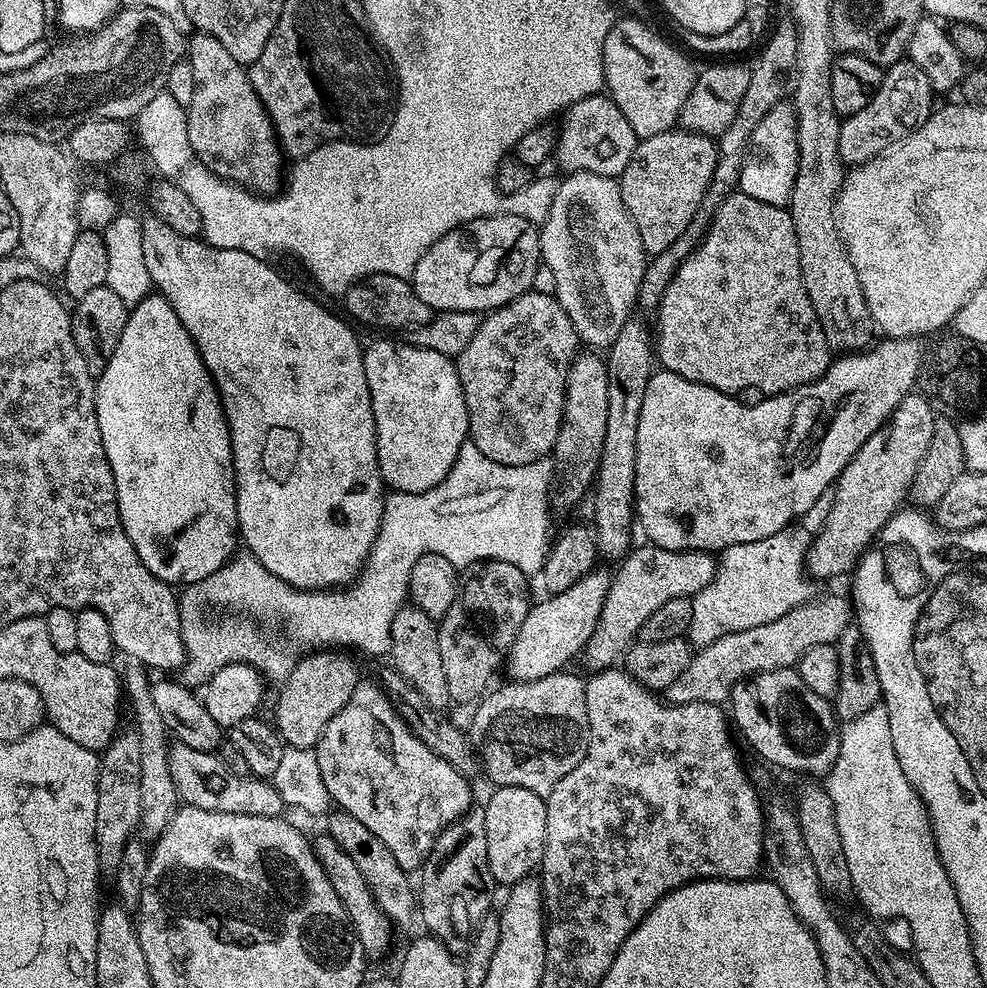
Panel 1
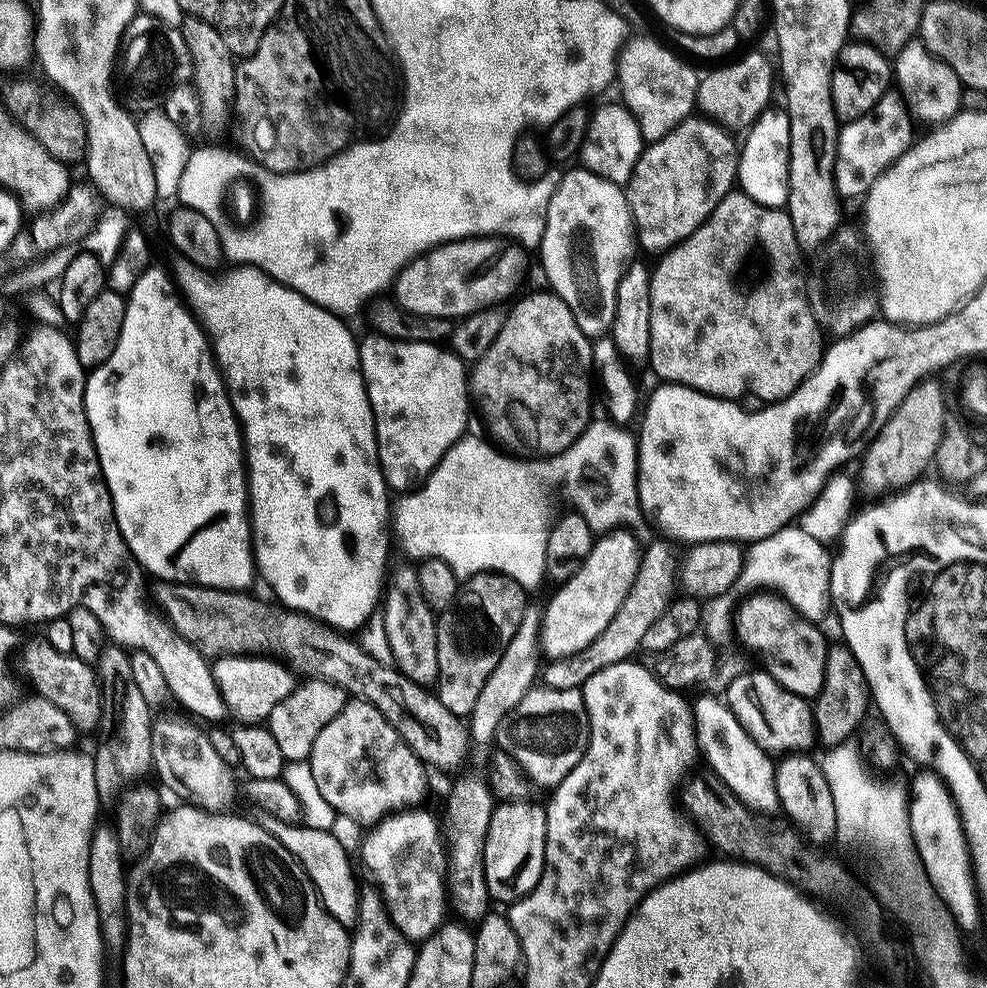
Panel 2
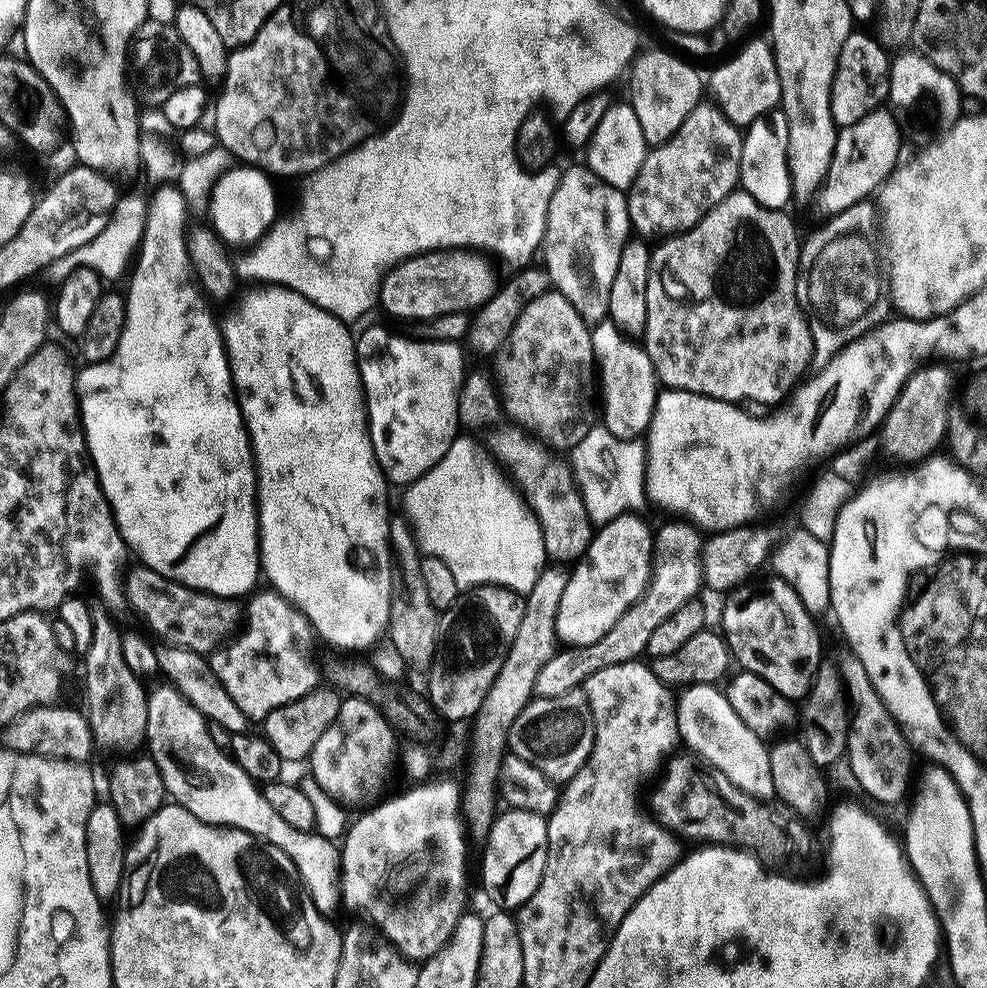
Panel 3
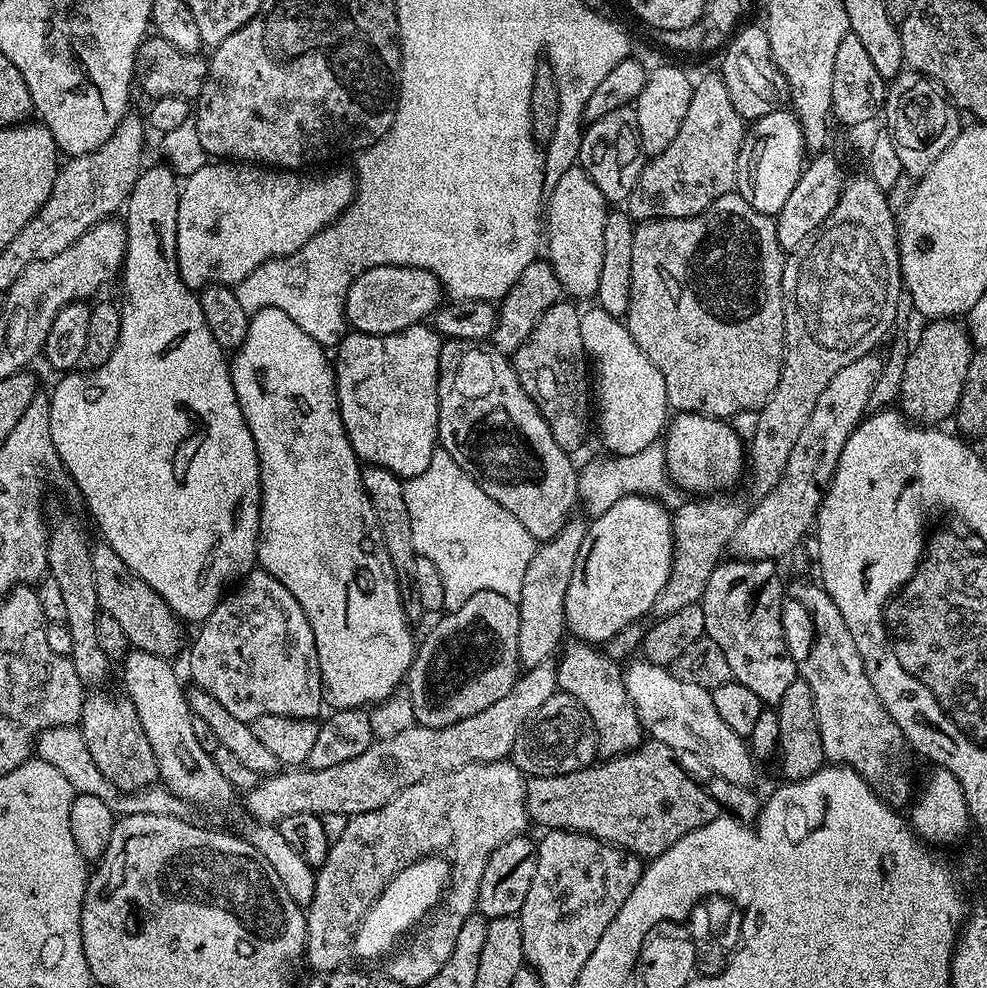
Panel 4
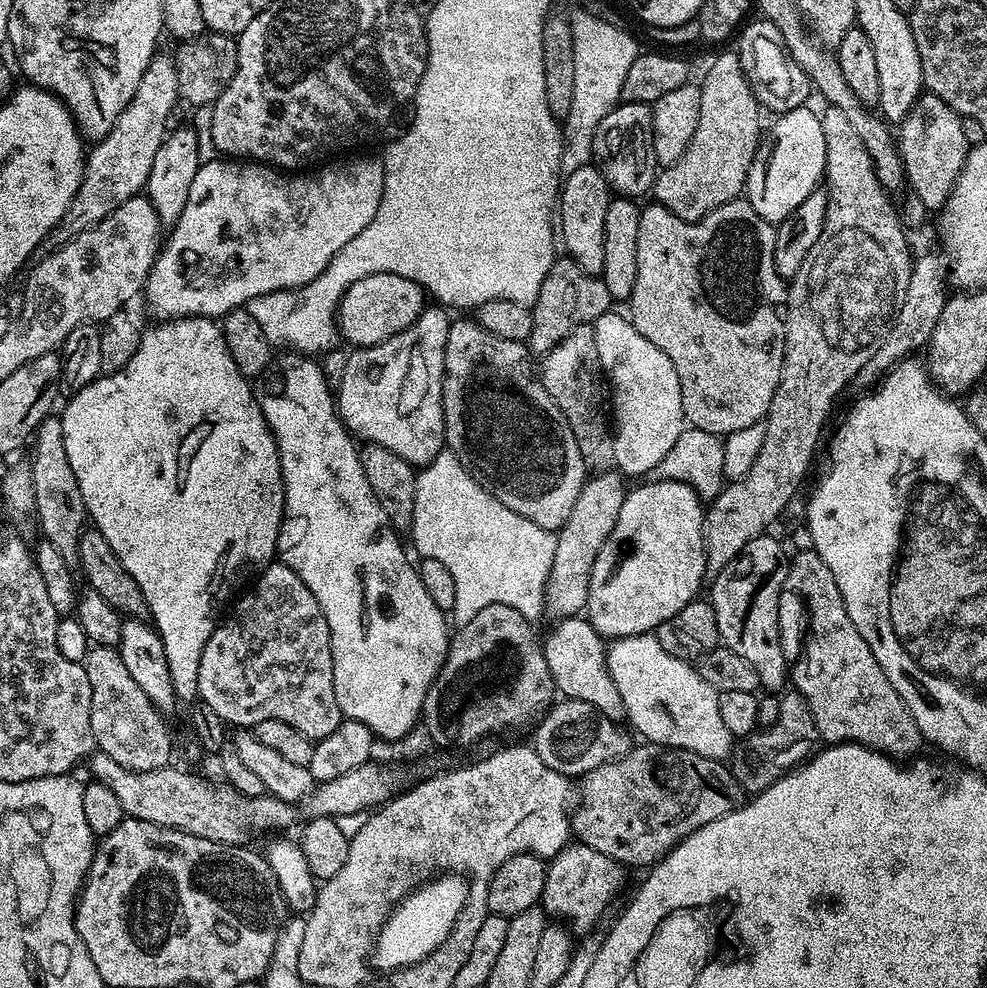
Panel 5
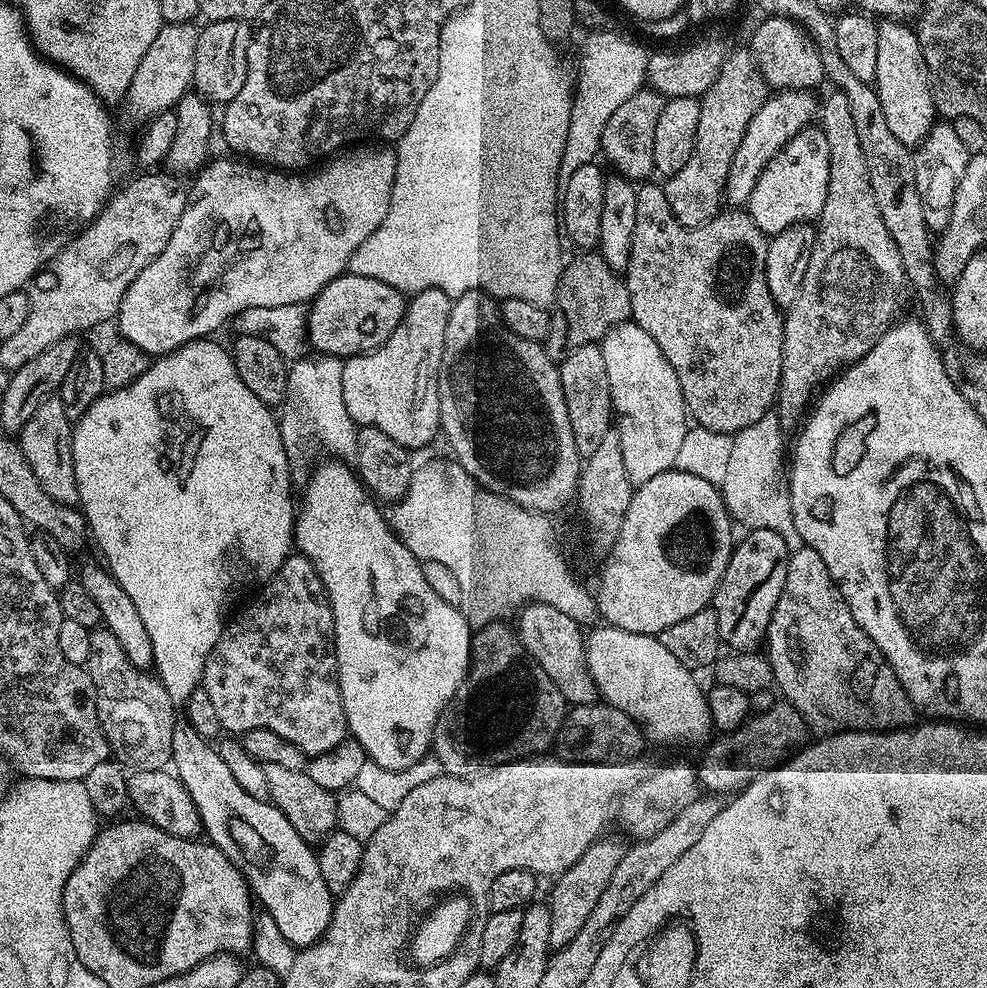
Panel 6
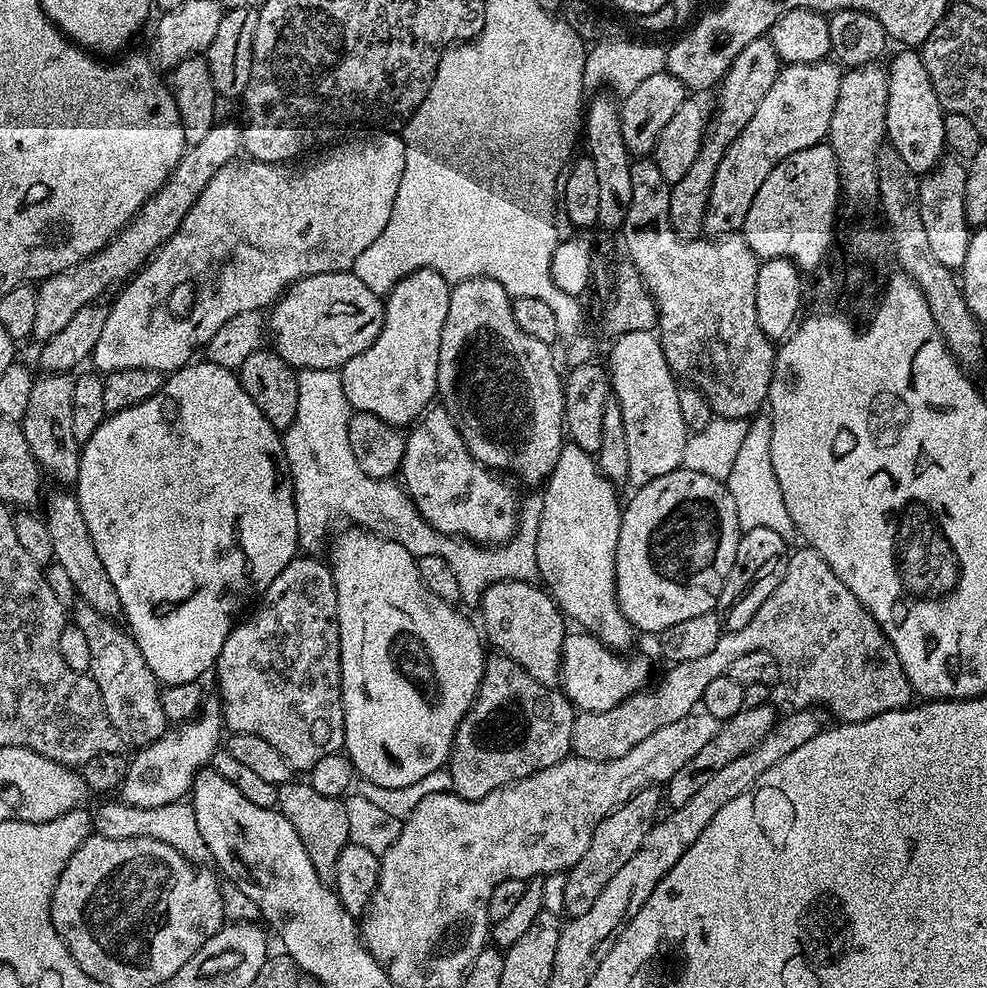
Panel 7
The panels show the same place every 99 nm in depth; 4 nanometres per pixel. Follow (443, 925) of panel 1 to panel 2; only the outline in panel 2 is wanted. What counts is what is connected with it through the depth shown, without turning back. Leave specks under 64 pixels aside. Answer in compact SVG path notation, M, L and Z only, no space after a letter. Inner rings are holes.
M464 776L452 788L448 796L448 809L442 818L442 832L446 837L446 893L451 911L456 911L461 921L479 922L490 911L490 897L484 873L484 847L486 834L490 830L490 818L494 797L487 779L475 780Z

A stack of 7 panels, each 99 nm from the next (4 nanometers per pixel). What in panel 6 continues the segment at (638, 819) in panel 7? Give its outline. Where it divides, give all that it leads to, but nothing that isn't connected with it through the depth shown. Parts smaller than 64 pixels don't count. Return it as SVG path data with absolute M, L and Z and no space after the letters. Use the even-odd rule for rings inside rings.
M601 835L570 866L565 872L555 877L552 893L546 897L546 903L550 910L550 949L564 948L582 930L582 925L586 923L586 918L594 911L594 906L598 903L598 898L602 898L602 890L606 890L606 882L610 882L610 874L614 874L614 869L618 867L618 862L622 862L626 851L626 844L623 844L616 836Z

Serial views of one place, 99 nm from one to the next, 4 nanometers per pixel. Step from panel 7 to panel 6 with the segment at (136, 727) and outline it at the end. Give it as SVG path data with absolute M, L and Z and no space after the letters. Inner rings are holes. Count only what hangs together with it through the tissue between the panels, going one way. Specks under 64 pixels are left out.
M97 626L90 632L90 654L86 665L88 677L92 680L92 691L96 697L96 709L102 730L112 747L112 756L119 758L125 765L135 766L140 770L160 770L171 761L174 734L178 730L176 724L177 705L173 704L172 696L166 694L162 682L151 671L134 666L130 658L126 658L126 650L110 630Z

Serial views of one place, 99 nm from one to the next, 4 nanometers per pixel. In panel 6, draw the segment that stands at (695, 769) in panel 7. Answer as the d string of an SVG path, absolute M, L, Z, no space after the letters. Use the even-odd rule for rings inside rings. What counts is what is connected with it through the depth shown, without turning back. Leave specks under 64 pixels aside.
M778 702L770 706L770 710L745 720L744 725L731 735L721 735L717 744L709 746L708 757L698 764L699 783L708 790L743 786L757 774L783 765L793 749L805 743L804 732L806 733L804 715L793 704ZM736 780L738 784L735 786Z

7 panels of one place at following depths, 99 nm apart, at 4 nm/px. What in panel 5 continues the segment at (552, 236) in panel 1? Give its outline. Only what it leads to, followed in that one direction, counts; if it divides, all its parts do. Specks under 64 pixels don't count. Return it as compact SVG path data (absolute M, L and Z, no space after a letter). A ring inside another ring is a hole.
M592 164L574 170L574 174L563 177L558 197L558 236L567 255L582 270L593 274L603 273L606 258L604 227L606 210L610 199L610 189L602 174Z

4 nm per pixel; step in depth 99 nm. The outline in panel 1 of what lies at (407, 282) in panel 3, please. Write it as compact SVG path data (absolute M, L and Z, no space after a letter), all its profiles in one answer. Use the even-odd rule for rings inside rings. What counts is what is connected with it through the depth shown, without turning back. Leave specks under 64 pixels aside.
M497 214L483 216L477 220L466 222L454 230L450 230L426 254L420 256L417 264L412 266L410 283L414 294L432 308L433 313L467 312L487 313L494 308L501 308L510 303L516 296L529 291L536 280L536 271L541 271L542 257L540 255L540 233L537 225L521 216Z

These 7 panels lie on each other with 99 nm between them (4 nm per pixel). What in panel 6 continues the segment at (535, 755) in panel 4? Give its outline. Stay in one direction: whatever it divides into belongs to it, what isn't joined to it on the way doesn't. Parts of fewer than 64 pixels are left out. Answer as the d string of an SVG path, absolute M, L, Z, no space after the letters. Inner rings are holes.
M603 702L569 707L556 735L554 752L571 764L603 764L608 761L635 760L641 755L646 737L639 724L622 710Z

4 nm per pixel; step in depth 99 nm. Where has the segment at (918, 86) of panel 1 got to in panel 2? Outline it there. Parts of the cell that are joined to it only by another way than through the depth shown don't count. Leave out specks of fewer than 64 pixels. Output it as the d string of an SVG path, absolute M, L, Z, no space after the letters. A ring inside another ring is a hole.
M889 90L872 111L857 120L849 120L836 138L836 190L841 197L863 197L870 186L914 143L914 117L899 91Z

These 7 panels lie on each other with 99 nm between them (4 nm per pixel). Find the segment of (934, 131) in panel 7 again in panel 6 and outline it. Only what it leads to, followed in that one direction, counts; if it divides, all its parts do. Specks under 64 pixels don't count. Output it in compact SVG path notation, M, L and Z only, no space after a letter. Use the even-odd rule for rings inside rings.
M881 19L878 30L878 70L874 87L878 102L882 102L882 111L894 138L898 142L915 146L926 138L932 125L937 123L938 113L931 94L931 82L928 78L926 59L919 46L917 29L902 20Z

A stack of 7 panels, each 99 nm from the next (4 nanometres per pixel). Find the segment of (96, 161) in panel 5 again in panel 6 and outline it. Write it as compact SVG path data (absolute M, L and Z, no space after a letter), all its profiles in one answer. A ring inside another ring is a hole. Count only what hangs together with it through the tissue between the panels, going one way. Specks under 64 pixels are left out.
M192 24L161 25L157 37L150 42L145 57L138 64L124 99L124 106L134 119L146 122L163 112L171 111L189 91L193 78L197 35L197 29Z

